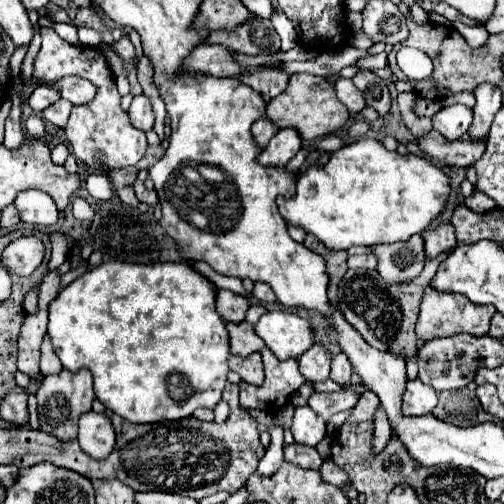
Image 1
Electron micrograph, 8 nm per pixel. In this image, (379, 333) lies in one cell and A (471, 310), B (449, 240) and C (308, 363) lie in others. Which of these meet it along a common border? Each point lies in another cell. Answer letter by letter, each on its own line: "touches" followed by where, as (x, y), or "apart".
A: touches (418, 311)
B: touches (439, 254)
C: apart

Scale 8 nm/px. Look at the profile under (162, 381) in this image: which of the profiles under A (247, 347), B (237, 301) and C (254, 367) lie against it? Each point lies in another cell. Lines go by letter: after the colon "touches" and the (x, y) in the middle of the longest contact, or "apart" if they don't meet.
A: touches (228, 337)
B: touches (215, 306)
C: touches (227, 363)

